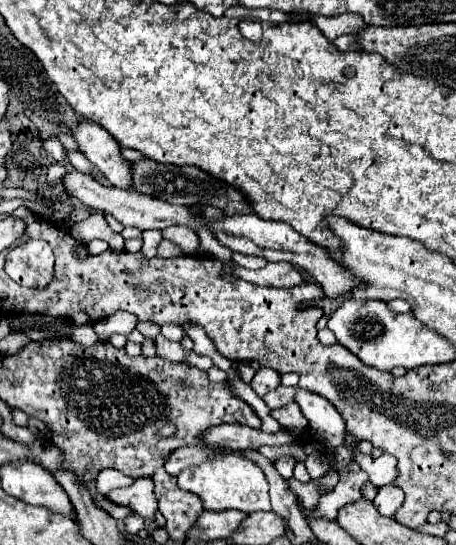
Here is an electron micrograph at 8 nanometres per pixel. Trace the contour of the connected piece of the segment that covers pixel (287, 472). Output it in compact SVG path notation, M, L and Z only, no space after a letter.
M281 457L281 459L277 459L273 465L275 465L275 469L279 471L281 477L291 479L291 475L293 475L293 467L295 467L295 459L293 459L293 457Z

